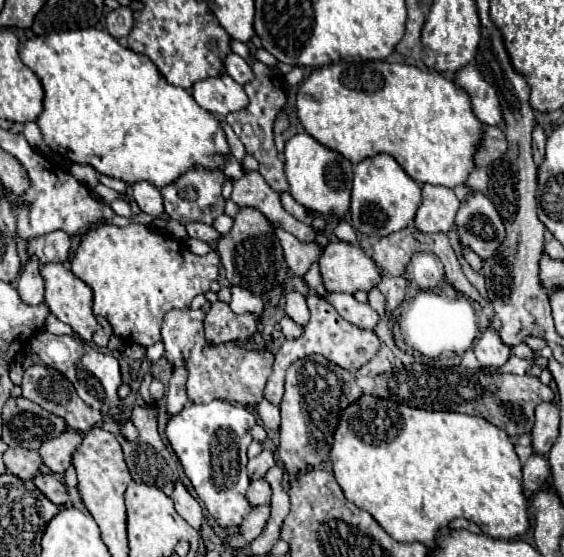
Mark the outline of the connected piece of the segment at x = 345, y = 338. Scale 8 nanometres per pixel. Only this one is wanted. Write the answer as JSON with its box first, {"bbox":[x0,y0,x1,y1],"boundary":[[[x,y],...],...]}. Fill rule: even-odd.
{"bbox":[264,294,380,406],"boundary":[[[310,294],[306,300],[308,300],[308,308],[310,308],[310,322],[304,328],[304,334],[300,338],[284,340],[284,344],[280,346],[280,350],[274,356],[274,370],[272,370],[272,374],[268,378],[268,384],[264,388],[264,398],[270,400],[276,406],[280,404],[282,394],[284,394],[286,368],[292,362],[296,362],[298,358],[304,358],[308,354],[322,354],[326,360],[330,360],[330,362],[334,362],[334,364],[338,364],[338,366],[342,366],[350,372],[356,372],[380,348],[380,340],[372,330],[358,330],[358,326],[346,322],[322,296]]]}

